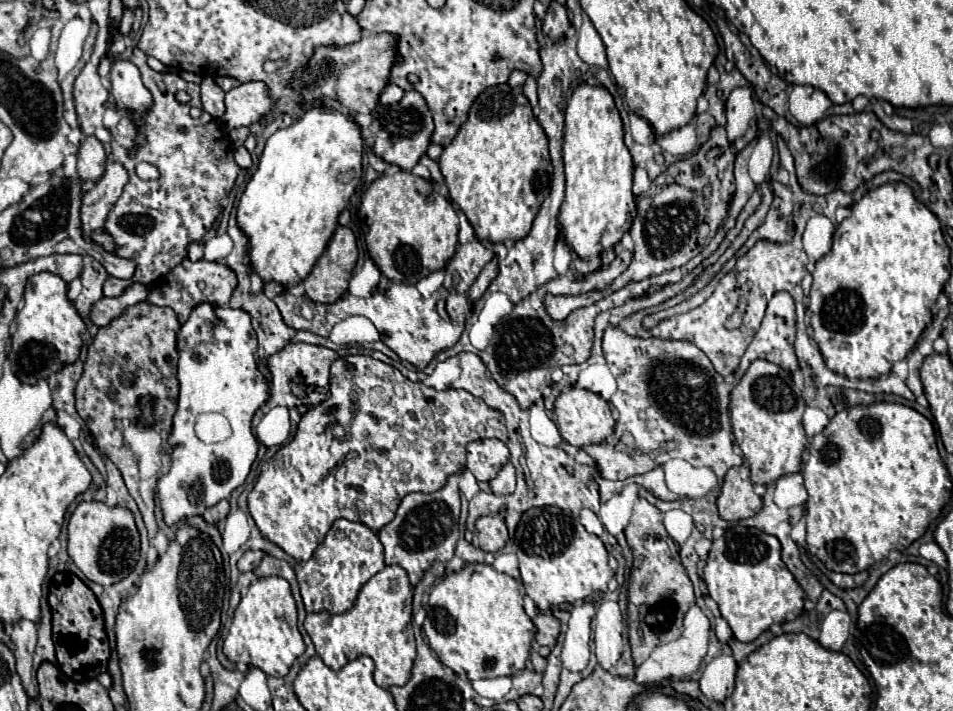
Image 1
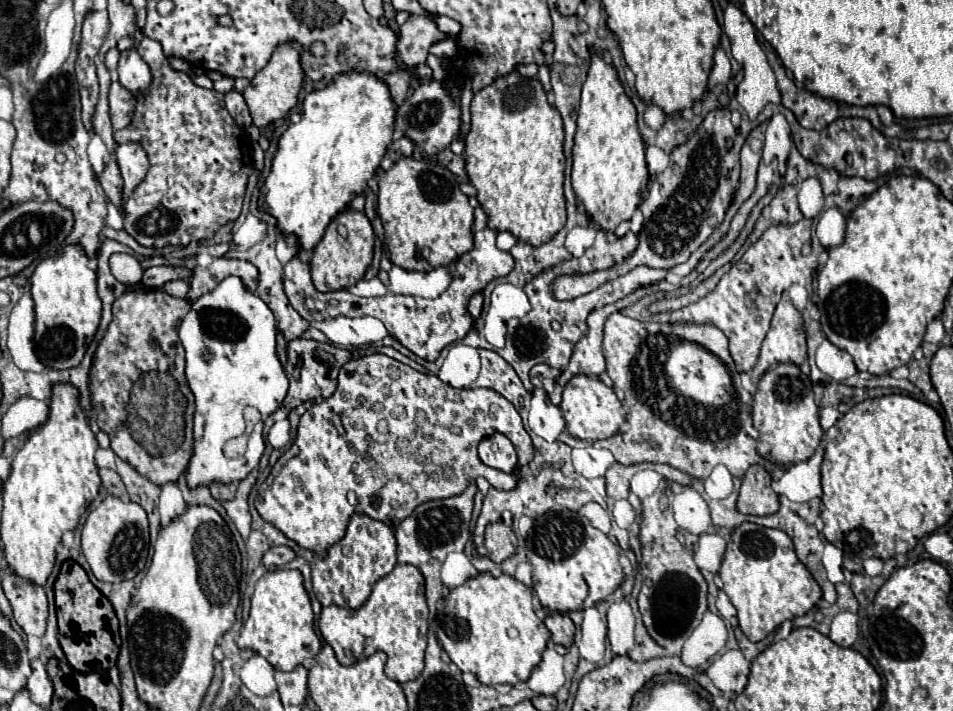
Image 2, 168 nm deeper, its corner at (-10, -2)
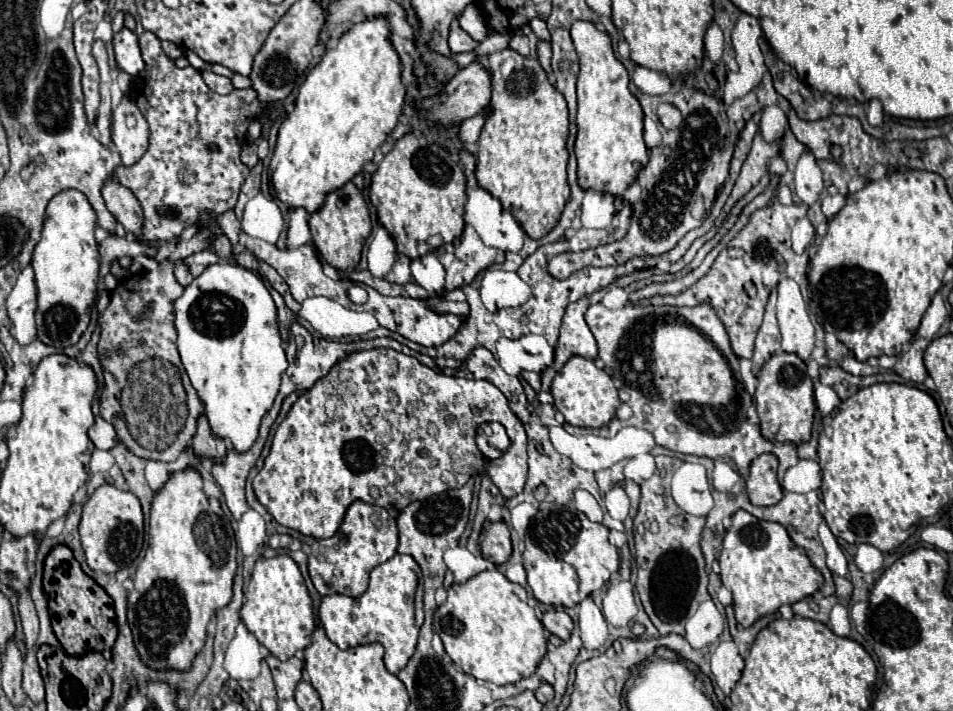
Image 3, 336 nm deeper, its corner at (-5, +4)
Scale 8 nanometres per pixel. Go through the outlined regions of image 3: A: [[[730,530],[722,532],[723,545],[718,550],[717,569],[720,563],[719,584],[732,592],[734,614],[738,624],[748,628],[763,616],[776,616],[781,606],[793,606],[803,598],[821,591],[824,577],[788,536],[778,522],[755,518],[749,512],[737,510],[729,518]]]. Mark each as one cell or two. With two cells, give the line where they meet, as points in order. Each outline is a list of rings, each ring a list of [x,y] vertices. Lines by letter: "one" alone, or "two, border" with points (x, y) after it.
A: one

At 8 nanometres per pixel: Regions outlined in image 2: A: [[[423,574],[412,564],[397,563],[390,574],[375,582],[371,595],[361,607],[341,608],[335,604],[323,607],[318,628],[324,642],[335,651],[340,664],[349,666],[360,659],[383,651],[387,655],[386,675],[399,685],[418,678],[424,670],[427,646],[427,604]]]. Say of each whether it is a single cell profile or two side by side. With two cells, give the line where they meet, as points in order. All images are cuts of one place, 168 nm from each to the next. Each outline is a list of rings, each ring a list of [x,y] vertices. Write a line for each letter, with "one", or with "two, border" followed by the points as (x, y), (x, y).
A: one

